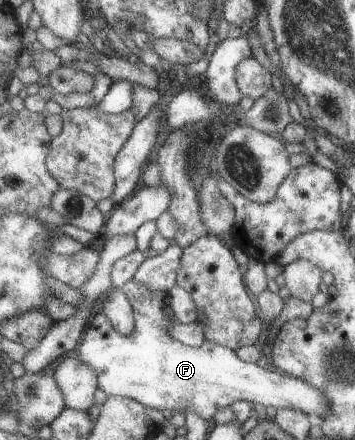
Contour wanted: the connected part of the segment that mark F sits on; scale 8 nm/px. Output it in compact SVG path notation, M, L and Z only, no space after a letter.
M136 280L126 281L121 290L132 306L134 331L120 335L104 314L95 314L75 349L78 361L88 367L92 365L98 388L106 396L127 397L158 411L192 411L205 420L213 419L219 407L230 407L235 401L244 400L276 409L298 409L314 422L330 414L328 399L300 379L276 369L268 371L262 363L240 361L234 350L216 343L204 340L200 346L191 347L170 337L168 328L178 321L166 293L150 291Z

